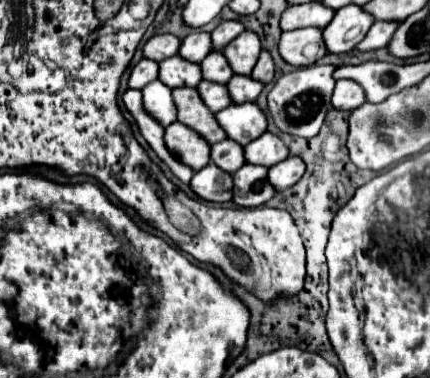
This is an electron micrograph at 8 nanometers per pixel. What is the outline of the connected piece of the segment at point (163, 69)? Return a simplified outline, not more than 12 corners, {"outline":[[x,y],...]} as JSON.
{"outline":[[174,55],[158,63],[166,87],[196,87],[196,63]]}

